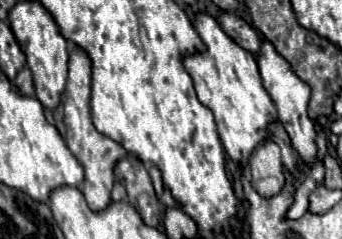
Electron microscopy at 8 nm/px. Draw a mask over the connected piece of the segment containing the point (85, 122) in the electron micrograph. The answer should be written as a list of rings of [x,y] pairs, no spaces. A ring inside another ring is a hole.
[[[73,45],[71,53],[69,53],[69,79],[67,79],[67,87],[63,93],[65,127],[67,127],[65,141],[67,141],[67,147],[73,151],[73,155],[77,157],[77,161],[81,163],[81,167],[85,169],[81,193],[85,195],[85,199],[93,211],[101,211],[111,201],[111,189],[113,189],[113,181],[115,181],[113,167],[121,157],[127,157],[129,151],[123,149],[121,145],[117,145],[115,141],[111,141],[109,137],[97,133],[97,129],[91,123],[89,93],[91,93],[91,59],[85,53],[85,49],[81,49],[79,45]]]

